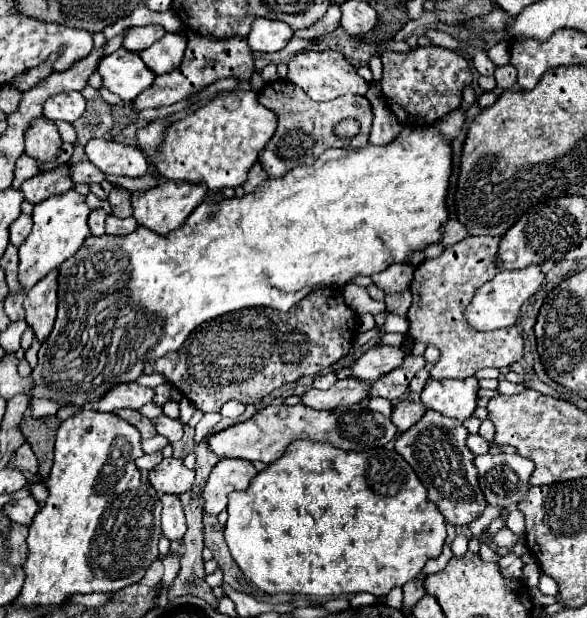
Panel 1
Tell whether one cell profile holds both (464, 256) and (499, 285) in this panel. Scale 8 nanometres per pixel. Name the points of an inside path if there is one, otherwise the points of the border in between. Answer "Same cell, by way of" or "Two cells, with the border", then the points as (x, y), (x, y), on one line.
Two cells, with the border (501, 270), (489, 282), (478, 288), (466, 309)

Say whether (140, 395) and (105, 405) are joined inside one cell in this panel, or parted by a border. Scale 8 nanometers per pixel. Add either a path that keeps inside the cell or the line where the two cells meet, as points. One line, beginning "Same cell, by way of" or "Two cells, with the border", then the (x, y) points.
Same cell, by way of (124, 397)

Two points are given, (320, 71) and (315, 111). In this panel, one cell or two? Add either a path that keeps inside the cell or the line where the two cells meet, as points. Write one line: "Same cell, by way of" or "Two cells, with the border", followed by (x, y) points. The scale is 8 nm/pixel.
Two cells, with the border (287, 79), (302, 88), (312, 100), (330, 101), (349, 93), (366, 95)

